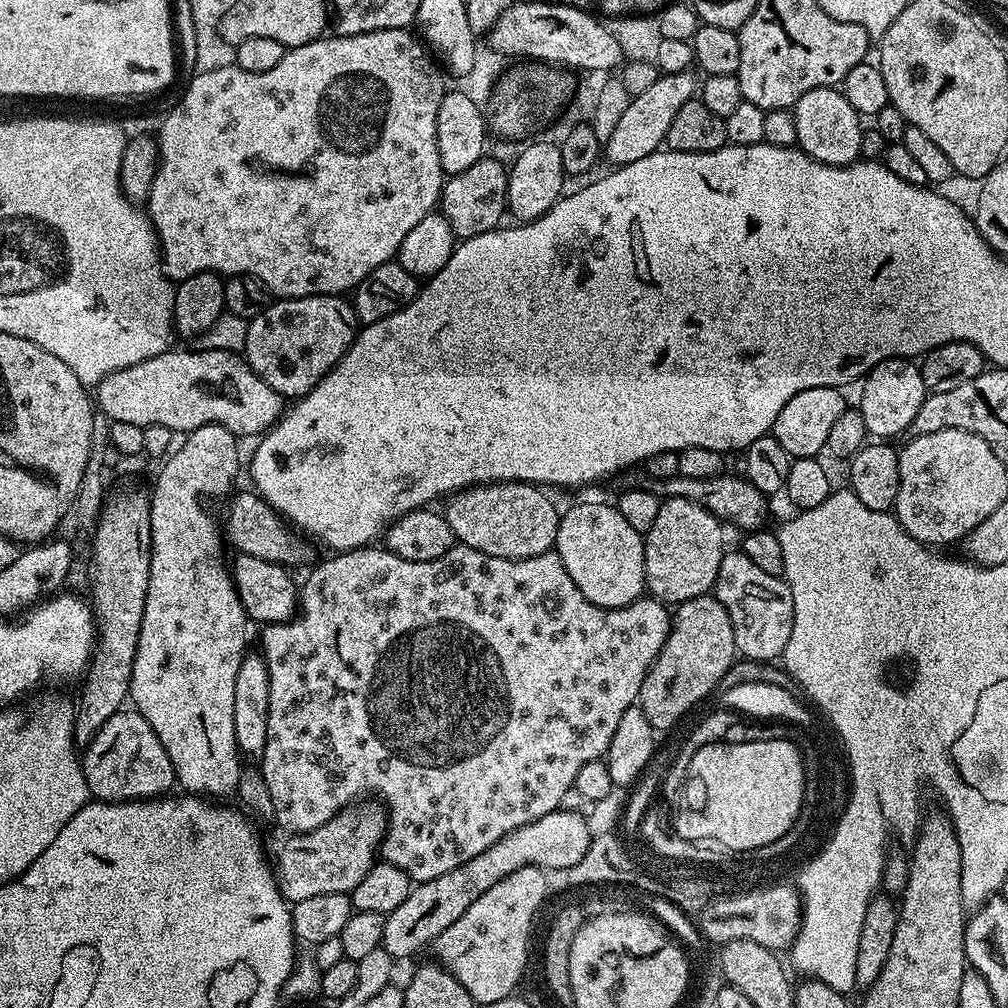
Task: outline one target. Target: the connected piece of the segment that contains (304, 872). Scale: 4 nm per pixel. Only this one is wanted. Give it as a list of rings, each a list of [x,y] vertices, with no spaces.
[[[360,798],[337,816],[309,832],[292,834],[274,859],[274,875],[284,899],[296,904],[318,894],[351,894],[377,863],[384,835],[388,832],[388,810],[376,798]]]

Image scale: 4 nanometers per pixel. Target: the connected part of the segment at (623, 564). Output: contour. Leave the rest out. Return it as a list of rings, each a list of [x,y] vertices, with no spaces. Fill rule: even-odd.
[[[611,503],[576,504],[569,512],[565,511],[560,518],[554,550],[562,558],[562,566],[566,566],[566,574],[570,574],[574,586],[578,586],[594,606],[621,608],[645,595],[643,535],[634,530],[634,526],[629,526]]]

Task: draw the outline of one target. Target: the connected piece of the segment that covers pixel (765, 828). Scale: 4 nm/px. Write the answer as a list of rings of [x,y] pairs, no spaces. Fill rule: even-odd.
[[[789,740],[742,742],[741,745],[716,743],[702,746],[688,767],[688,777],[679,793],[680,809],[674,814],[674,832],[681,840],[713,840],[741,854],[764,847],[782,838],[799,816],[804,802],[804,758],[801,749]]]

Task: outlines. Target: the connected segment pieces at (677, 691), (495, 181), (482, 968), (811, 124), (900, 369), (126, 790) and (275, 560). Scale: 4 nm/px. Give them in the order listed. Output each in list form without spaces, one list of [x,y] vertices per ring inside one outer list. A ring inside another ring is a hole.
[[[705,594],[675,605],[671,617],[672,631],[669,632],[658,658],[650,666],[640,687],[638,706],[654,730],[674,727],[699,700],[704,700],[712,691],[717,691],[726,670],[730,670],[730,666],[738,659],[734,626],[730,626],[730,614],[726,614],[726,606],[722,606],[722,602],[718,602],[715,595]]]
[[[485,158],[474,162],[467,170],[462,170],[462,174],[454,174],[444,181],[444,189],[440,192],[439,211],[450,222],[450,230],[456,235],[457,241],[469,240],[478,234],[493,232],[501,227],[503,216],[506,216],[506,205],[508,203],[508,168],[500,160]]]
[[[536,868],[514,870],[514,874],[502,878],[502,882],[490,886],[490,890],[458,918],[458,922],[446,926],[446,930],[438,934],[434,942],[435,963],[454,974],[477,1005],[491,1006],[494,1002],[509,999],[524,976],[532,919],[545,900],[546,897],[538,892]]]
[[[839,87],[806,90],[806,94],[802,94],[790,110],[798,125],[796,143],[807,156],[830,166],[853,164],[861,159],[860,147],[866,128],[860,125],[863,124],[862,117],[856,113],[854,106],[850,106],[850,102],[846,102]]]
[[[908,358],[883,360],[868,371],[862,387],[864,389],[860,392],[858,407],[866,421],[869,437],[872,438],[892,438],[888,436],[896,436],[899,432],[907,433],[910,422],[914,422],[914,414],[918,414],[918,406],[922,406],[926,395],[920,369]]]
[[[135,710],[115,712],[83,749],[82,763],[88,791],[100,802],[159,798],[171,793],[177,783],[166,746],[158,742],[158,734],[154,734],[150,722]]]
[[[237,491],[227,501],[229,504],[228,509],[224,512],[224,520],[222,516],[223,539],[227,543],[229,540],[237,548],[235,551],[241,556],[262,558],[271,564],[285,566],[306,563],[312,556],[313,545],[303,535],[293,531],[281,517],[277,516],[276,511],[261,496],[256,495],[255,491],[247,491],[240,493]]]

